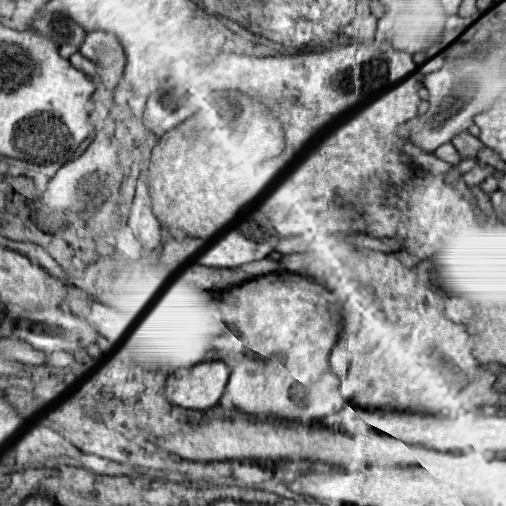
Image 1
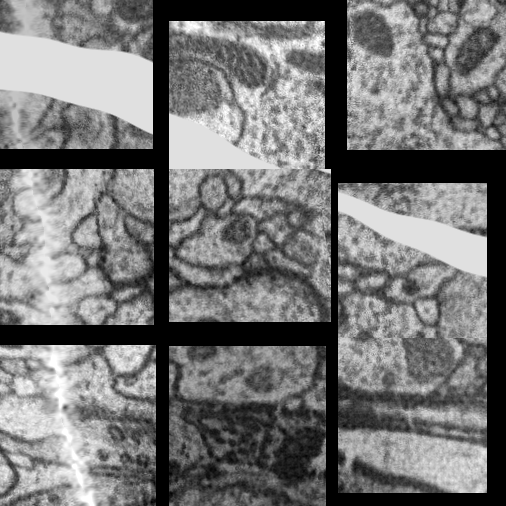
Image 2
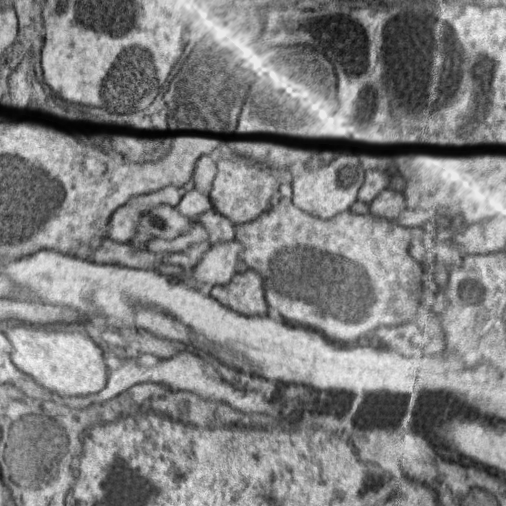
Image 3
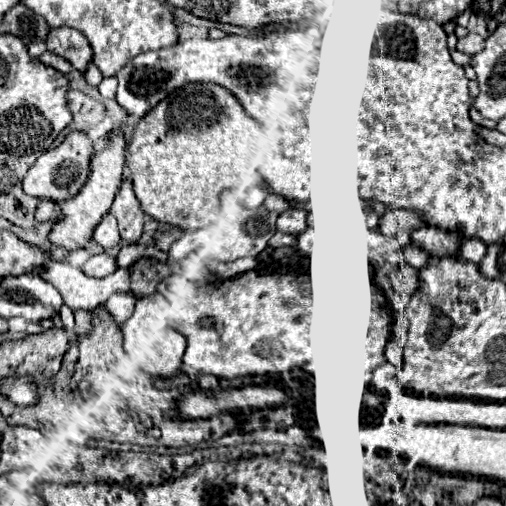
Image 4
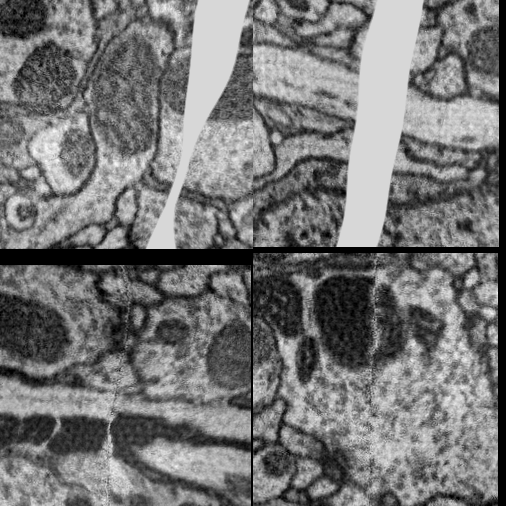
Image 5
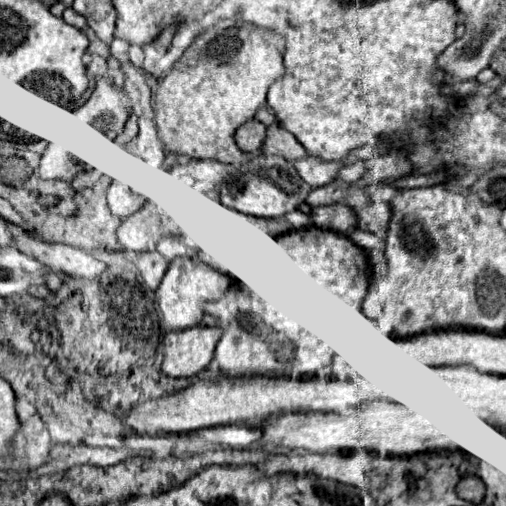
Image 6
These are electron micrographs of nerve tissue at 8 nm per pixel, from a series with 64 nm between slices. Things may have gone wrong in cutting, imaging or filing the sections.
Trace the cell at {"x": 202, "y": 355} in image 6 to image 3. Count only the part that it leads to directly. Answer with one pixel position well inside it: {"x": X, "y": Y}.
{"x": 246, "y": 294}

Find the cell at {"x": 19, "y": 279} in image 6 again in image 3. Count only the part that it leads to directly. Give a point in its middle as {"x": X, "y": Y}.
{"x": 167, "y": 222}

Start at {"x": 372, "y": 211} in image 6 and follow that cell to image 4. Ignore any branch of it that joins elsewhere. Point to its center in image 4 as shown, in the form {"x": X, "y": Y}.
{"x": 405, "y": 282}

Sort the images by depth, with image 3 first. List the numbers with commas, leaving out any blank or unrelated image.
3, 5, 2, 4, 1, 6

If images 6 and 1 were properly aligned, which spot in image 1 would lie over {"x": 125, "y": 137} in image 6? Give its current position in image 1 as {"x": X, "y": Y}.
{"x": 120, "y": 198}

